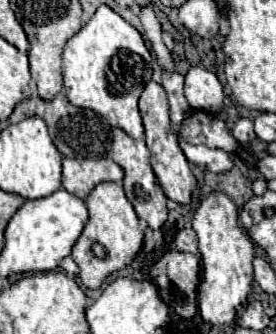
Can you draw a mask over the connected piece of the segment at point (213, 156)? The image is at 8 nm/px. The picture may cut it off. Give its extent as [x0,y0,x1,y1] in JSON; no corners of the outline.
[180,139,232,173]

